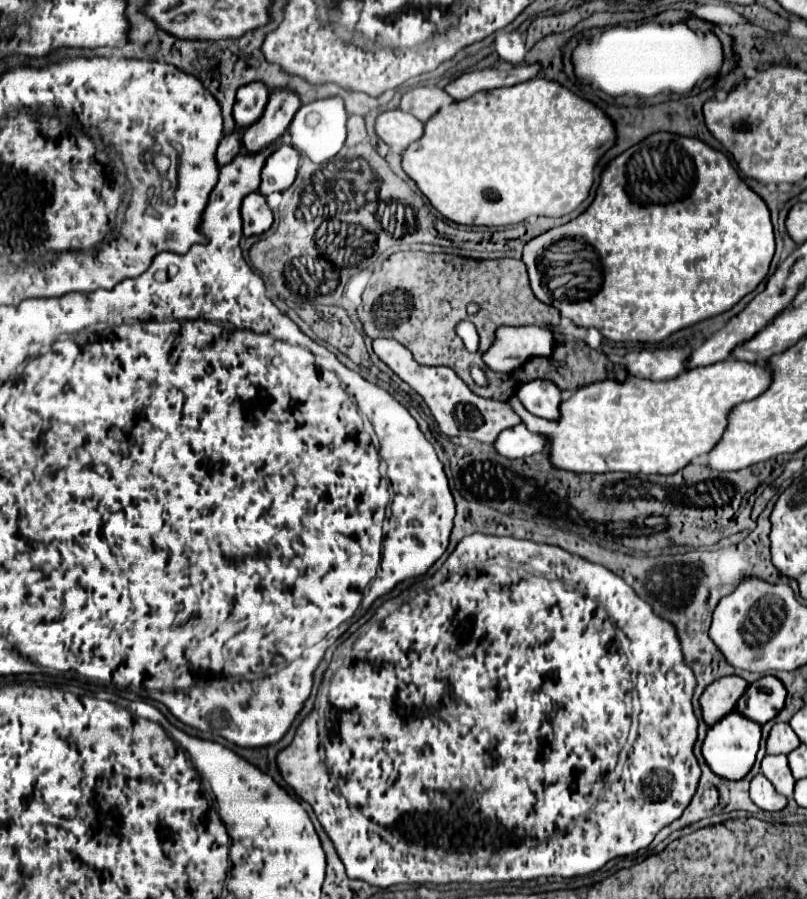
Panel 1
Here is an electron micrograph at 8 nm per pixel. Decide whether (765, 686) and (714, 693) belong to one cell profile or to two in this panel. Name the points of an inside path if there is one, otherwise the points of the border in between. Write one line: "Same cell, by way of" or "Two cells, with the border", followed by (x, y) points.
Two cells, with the border (735, 710), (737, 702), (740, 700), (740, 697), (742, 697), (744, 691), (748, 688), (749, 685)

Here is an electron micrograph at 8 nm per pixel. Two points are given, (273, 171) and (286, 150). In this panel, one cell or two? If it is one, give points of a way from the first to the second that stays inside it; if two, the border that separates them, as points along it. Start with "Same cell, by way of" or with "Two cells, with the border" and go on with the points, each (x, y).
Same cell, by way of (277, 160)

